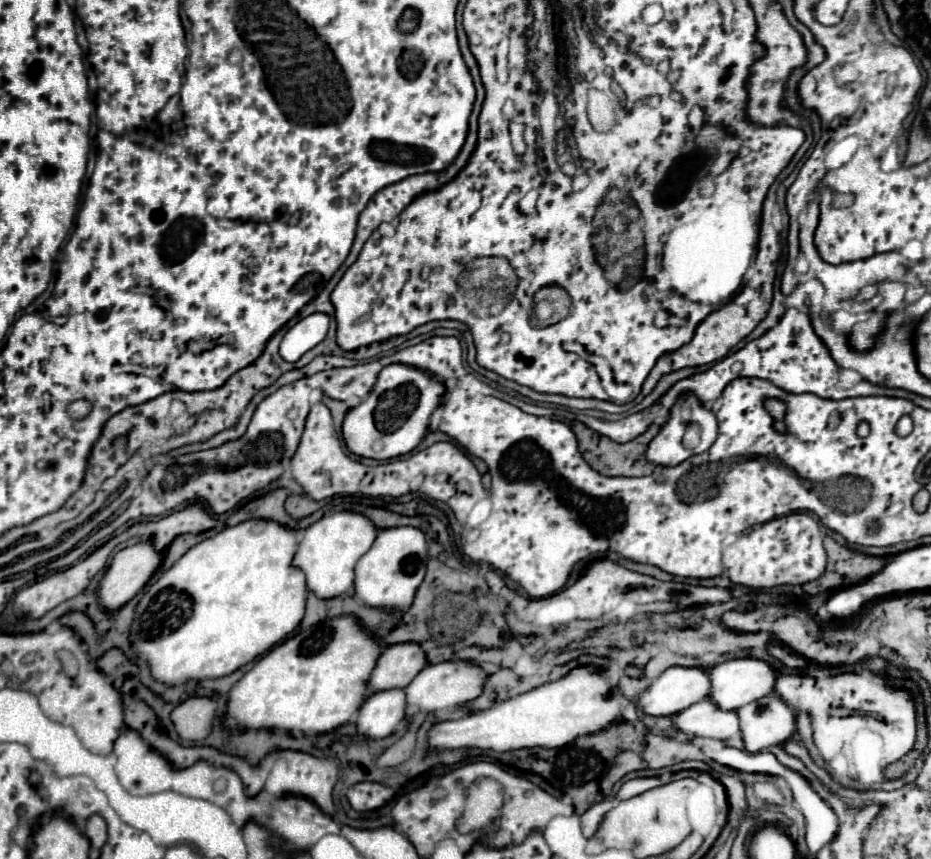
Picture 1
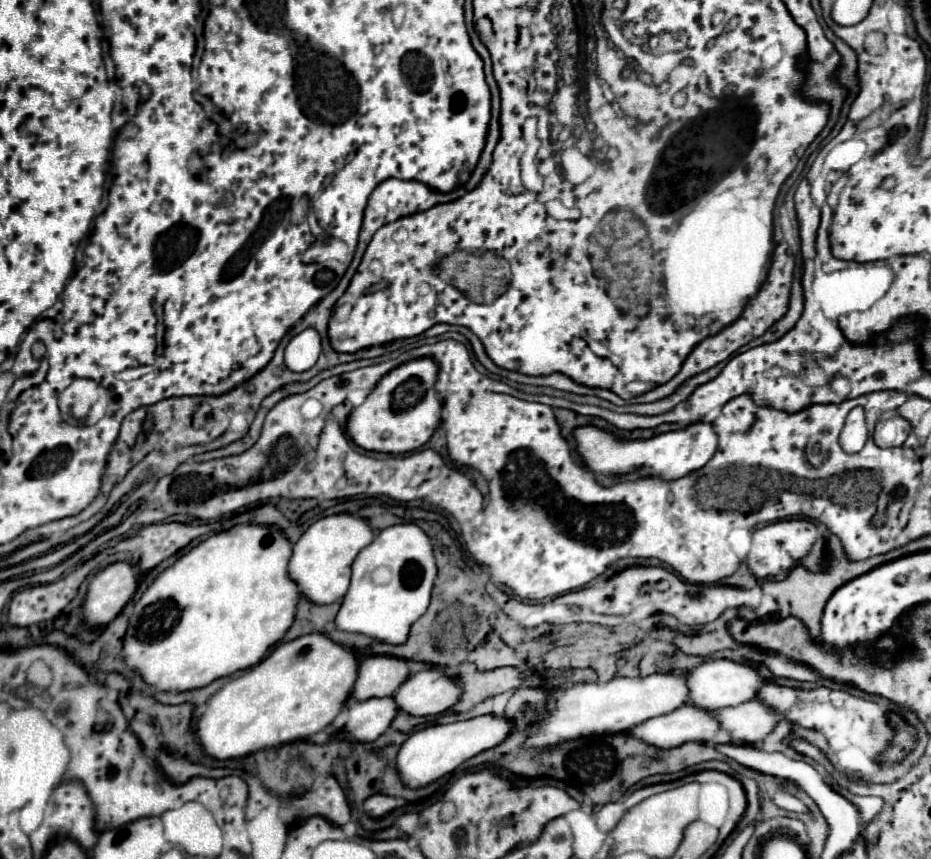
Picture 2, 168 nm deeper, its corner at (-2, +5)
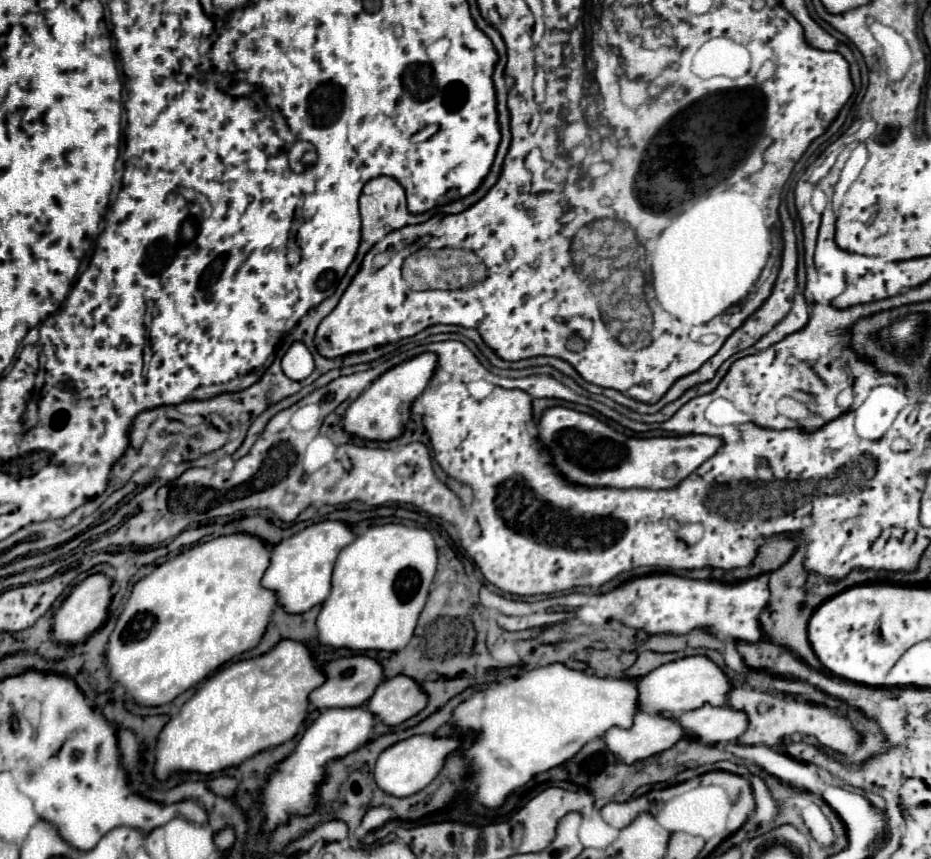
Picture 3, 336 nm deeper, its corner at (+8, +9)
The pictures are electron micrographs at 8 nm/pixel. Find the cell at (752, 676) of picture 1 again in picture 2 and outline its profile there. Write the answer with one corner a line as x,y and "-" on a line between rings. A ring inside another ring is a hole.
712,659
704,661
698,667
690,669
686,675
686,685
688,685
688,701
700,709
714,711
722,707
734,707
740,703
746,703
756,697
758,687
762,685
762,677
758,675
756,669
742,665
742,663
732,663
728,659

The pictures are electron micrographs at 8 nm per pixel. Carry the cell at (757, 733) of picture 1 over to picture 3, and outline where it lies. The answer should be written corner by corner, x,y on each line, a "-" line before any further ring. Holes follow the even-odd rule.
704,705
690,713
682,713
678,723
688,735
704,743
734,743
748,729
748,715
732,707

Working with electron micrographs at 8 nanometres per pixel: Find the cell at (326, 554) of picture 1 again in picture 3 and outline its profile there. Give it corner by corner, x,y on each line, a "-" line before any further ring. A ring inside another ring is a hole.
320,521
308,525
306,529
272,547
270,567
262,577
262,585
278,593
278,601
288,613
304,613
314,605
324,603
324,599
330,595
336,557
354,539
356,535
342,521

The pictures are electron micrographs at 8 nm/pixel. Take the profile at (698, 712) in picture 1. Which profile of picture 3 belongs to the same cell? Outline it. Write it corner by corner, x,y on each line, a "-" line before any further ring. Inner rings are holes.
640,711
636,713
634,725
630,729
612,727
604,741
608,749
616,753
624,763
634,763
674,747
684,735
686,731
674,717

